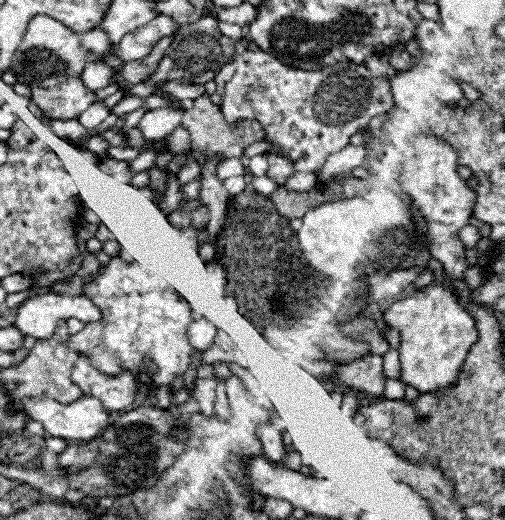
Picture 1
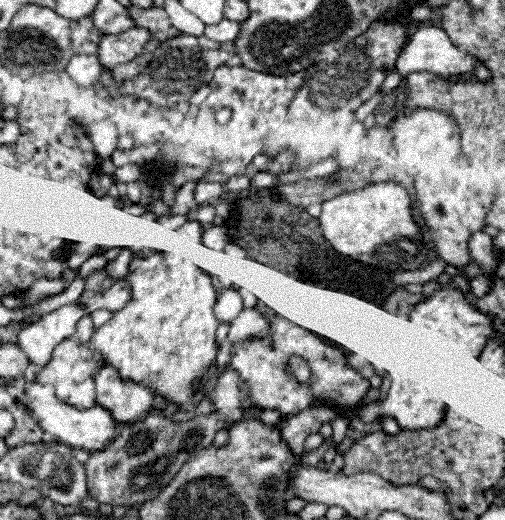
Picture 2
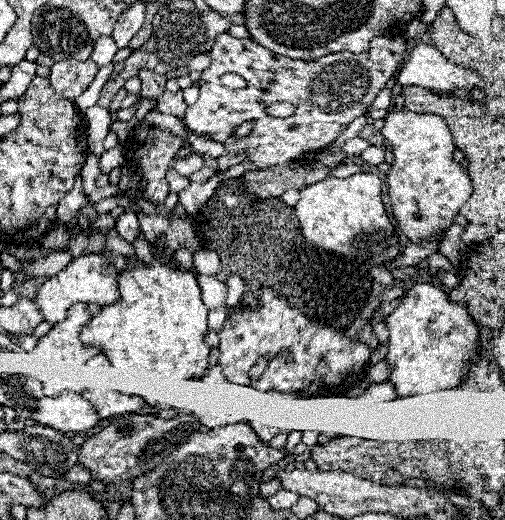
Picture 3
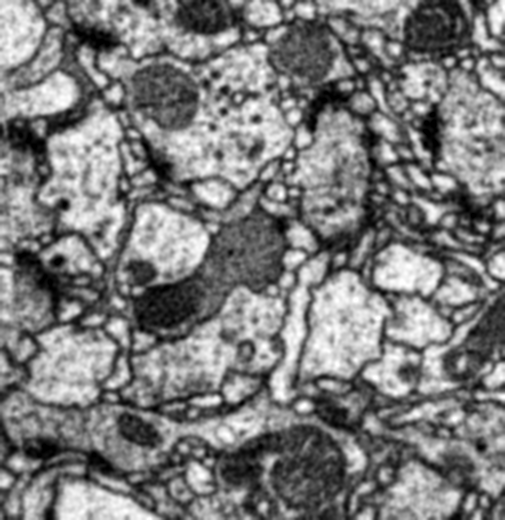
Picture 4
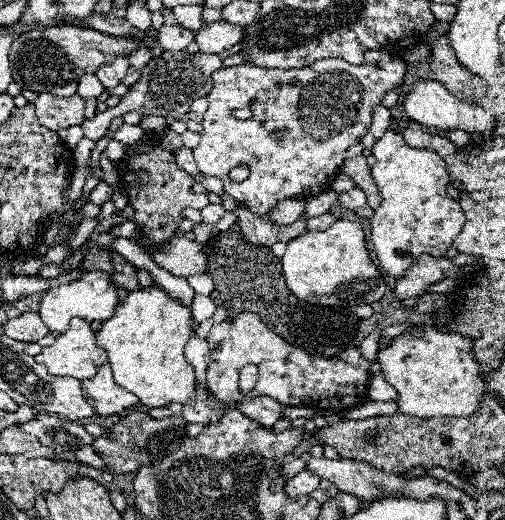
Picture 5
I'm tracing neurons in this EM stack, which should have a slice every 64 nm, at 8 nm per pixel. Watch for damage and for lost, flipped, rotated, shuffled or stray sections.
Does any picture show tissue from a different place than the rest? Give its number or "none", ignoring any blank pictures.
none

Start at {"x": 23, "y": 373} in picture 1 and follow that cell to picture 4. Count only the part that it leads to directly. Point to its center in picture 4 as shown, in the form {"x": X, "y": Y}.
{"x": 416, "y": 323}

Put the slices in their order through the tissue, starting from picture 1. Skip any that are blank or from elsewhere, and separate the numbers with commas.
1, 2, 3, 5, 4

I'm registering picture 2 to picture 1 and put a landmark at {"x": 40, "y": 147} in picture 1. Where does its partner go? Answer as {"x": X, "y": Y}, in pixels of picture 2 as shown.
{"x": 56, "y": 122}

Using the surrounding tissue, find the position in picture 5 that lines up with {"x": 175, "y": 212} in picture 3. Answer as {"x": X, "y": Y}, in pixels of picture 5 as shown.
{"x": 182, "y": 236}

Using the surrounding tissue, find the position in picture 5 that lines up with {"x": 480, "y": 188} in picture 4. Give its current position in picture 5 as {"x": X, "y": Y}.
{"x": 12, "y": 219}

